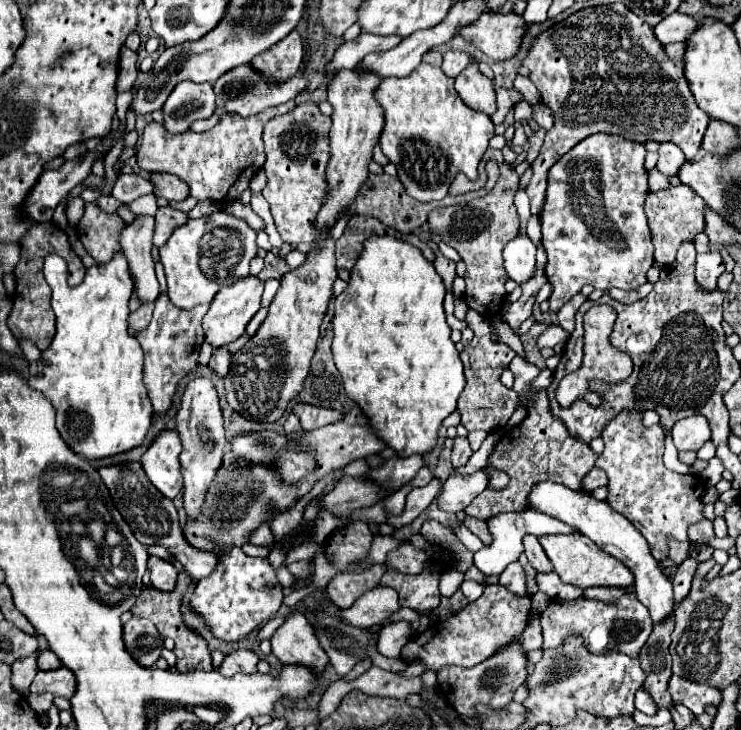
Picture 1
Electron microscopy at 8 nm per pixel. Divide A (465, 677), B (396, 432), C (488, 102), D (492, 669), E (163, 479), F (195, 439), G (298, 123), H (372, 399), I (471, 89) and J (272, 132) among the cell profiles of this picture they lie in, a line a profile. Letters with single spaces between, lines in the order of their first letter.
A D
B H
C I
E
F
G J

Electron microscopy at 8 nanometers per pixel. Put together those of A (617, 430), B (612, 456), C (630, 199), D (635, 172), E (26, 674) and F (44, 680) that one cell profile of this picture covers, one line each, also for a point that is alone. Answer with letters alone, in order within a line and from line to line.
A B
C D
E
F

